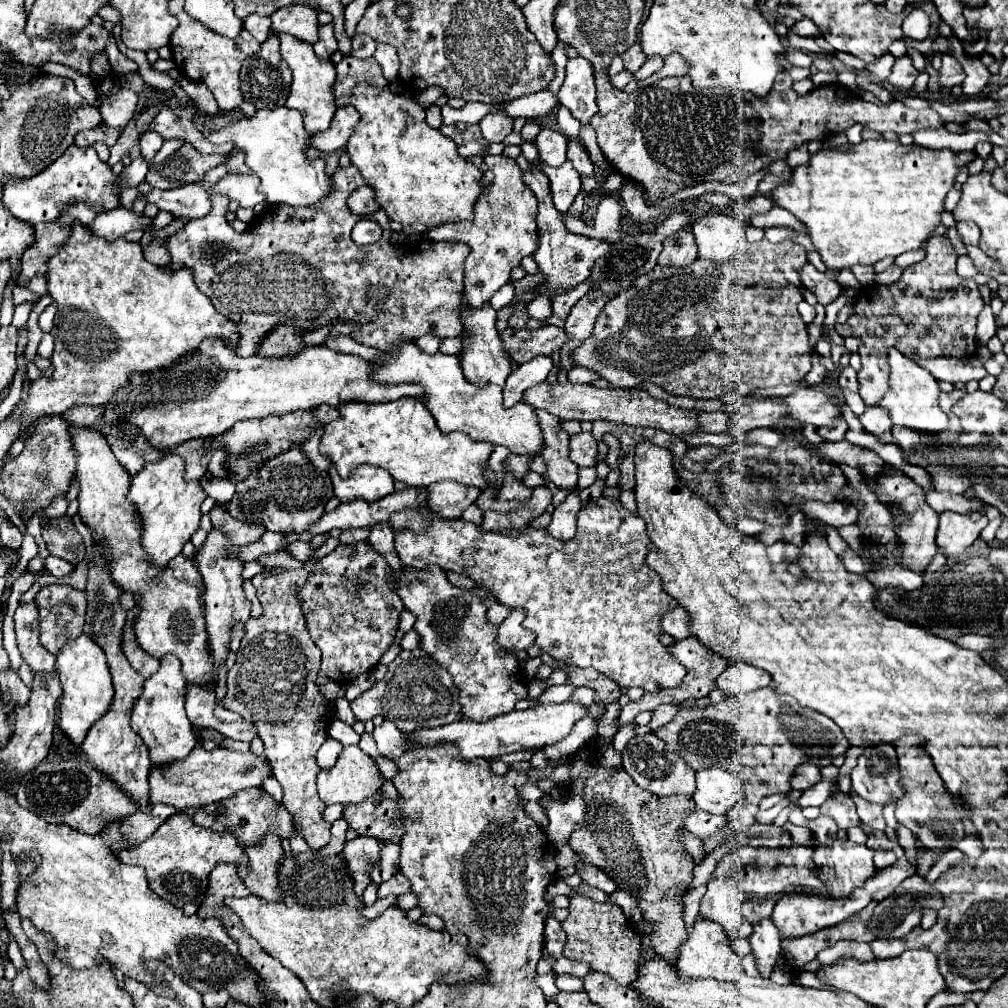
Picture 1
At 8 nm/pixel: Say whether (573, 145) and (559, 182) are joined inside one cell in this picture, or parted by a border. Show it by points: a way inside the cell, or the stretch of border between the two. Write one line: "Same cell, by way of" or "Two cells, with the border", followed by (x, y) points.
Two cells, with the border (567, 159), (570, 162), (572, 162), (574, 168), (577, 170), (577, 173), (581, 175)

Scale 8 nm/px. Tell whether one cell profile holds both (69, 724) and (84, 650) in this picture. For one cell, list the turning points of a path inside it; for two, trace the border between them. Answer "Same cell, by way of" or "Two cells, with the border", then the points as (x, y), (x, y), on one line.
Same cell, by way of (91, 673)

